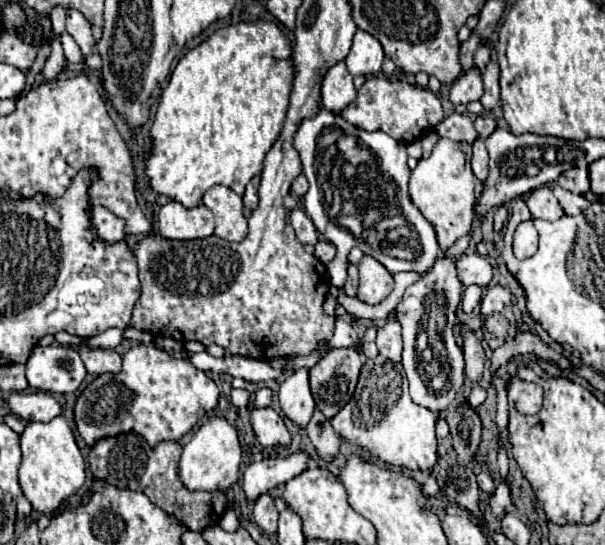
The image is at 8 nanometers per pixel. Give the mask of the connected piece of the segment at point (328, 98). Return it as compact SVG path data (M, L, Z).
M345 62L335 64L325 74L321 96L323 96L323 108L333 114L341 114L351 102L355 102L357 90L353 86L353 76L345 68Z

